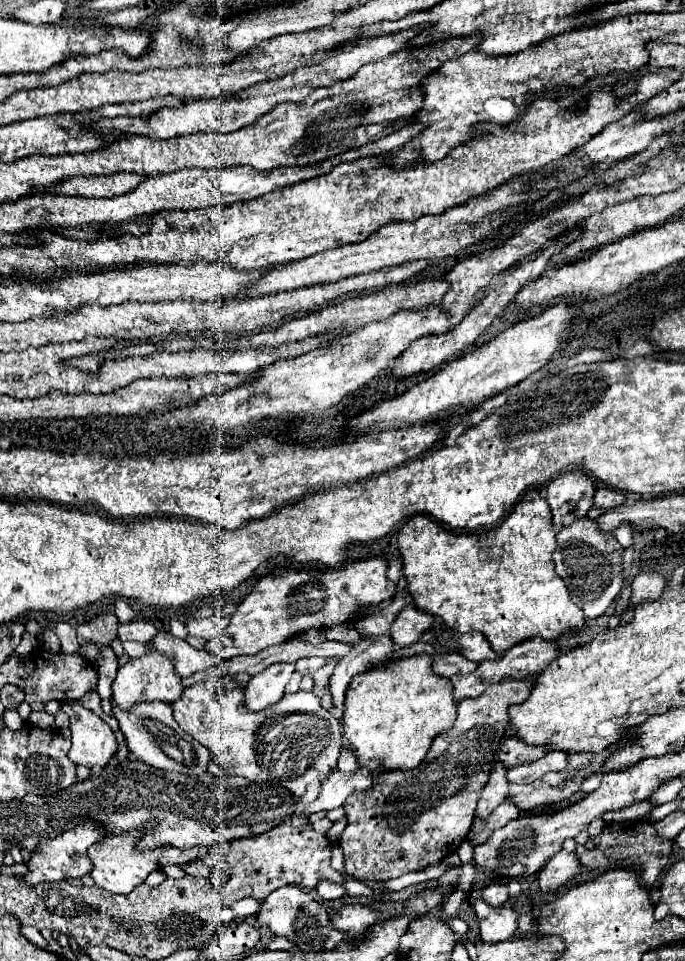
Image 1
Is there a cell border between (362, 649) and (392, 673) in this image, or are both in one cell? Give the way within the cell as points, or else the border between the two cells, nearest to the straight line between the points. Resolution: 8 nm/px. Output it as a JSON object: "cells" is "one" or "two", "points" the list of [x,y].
{"cells":"two","points":[[340,713],[344,711],[346,691],[351,680],[363,672],[368,672],[378,664],[389,662]]}

